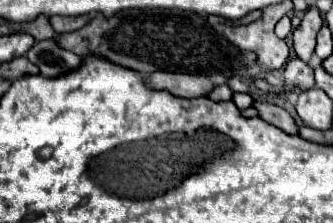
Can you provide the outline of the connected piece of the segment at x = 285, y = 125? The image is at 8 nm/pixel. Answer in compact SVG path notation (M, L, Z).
M256 102L254 108L258 110L258 116L262 120L266 120L268 124L278 126L280 130L284 130L284 132L288 132L292 136L298 136L300 134L298 132L298 124L294 122L294 118L284 108L280 108L276 104L266 104L266 102Z

